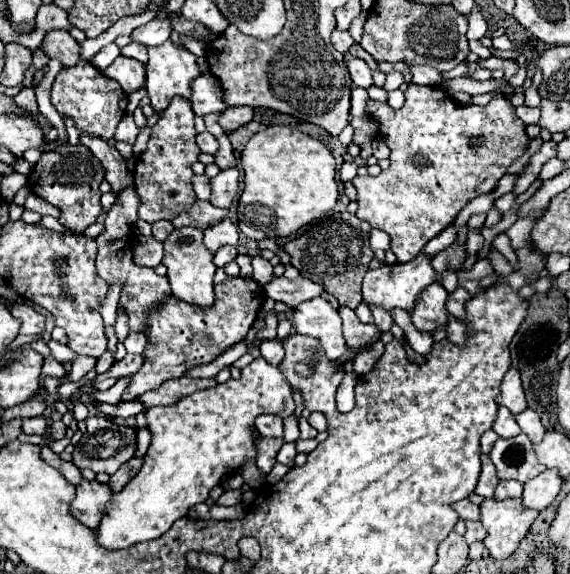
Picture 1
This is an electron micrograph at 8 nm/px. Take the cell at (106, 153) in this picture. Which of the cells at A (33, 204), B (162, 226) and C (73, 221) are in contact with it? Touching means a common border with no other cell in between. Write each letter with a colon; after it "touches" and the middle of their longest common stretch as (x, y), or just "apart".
A: apart
B: apart
C: touches (96, 157)

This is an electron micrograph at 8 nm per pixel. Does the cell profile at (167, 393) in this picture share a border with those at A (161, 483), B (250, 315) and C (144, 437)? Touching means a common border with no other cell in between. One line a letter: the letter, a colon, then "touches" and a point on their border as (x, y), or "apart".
A: touches (181, 397)
B: touches (159, 385)
C: apart

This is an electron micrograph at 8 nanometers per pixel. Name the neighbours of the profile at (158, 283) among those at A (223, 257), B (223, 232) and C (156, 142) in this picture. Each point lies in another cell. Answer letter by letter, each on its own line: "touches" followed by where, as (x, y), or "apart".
A: apart
B: apart
C: touches (140, 201)

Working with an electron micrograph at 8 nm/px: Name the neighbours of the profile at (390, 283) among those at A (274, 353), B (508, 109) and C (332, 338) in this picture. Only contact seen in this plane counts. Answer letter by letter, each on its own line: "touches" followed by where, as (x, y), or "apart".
A: apart
B: touches (408, 261)
C: apart

